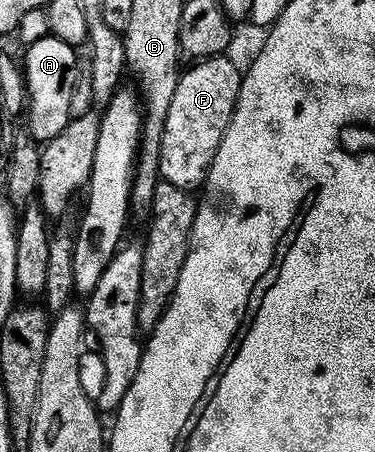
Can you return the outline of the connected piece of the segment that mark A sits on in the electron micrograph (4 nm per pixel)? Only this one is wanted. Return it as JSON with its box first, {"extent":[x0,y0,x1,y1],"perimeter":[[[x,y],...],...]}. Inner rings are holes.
{"extent":[23,33,77,141],"perimeter":[[[47,33],[39,41],[28,44],[23,62],[24,87],[27,92],[28,134],[38,141],[53,139],[68,125],[71,113],[71,97],[77,78],[75,47]]]}

